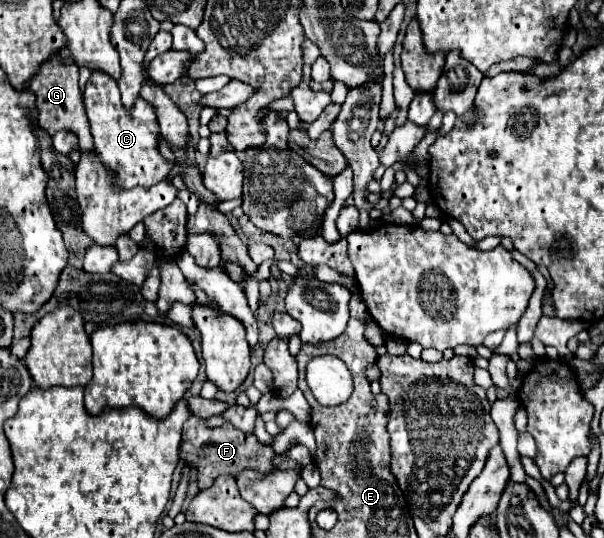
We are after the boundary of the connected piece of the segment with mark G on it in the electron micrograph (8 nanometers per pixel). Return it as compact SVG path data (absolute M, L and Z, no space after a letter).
M54 54L48 62L44 62L30 82L30 90L36 96L36 108L38 108L38 126L44 128L50 136L58 130L70 130L80 140L82 152L94 152L94 140L90 134L86 110L82 104L82 96L78 90L78 66L74 66L74 60L62 62L58 54Z

